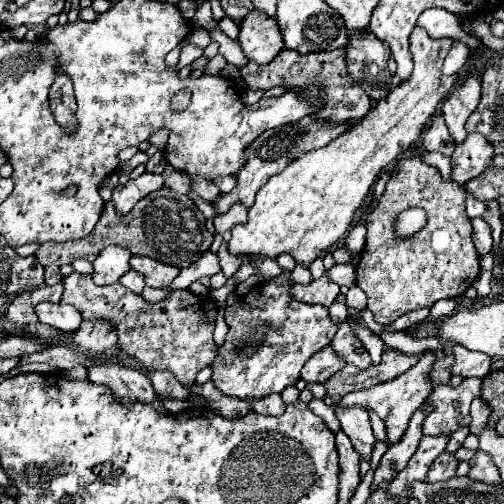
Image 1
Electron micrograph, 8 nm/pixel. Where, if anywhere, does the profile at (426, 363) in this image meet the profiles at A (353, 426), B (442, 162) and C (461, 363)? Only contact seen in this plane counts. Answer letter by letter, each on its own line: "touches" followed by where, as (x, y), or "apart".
A: touches (351, 406)
B: apart
C: apart

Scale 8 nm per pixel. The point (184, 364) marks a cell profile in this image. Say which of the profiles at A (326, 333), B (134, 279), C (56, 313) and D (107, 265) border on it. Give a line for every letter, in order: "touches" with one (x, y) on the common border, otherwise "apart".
A: touches (214, 357)
B: touches (128, 289)
C: touches (73, 307)
D: touches (102, 285)

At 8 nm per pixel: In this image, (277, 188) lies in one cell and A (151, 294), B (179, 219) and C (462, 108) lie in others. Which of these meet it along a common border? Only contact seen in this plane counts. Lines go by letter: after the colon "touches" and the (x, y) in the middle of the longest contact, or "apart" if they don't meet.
A: apart
B: apart
C: touches (452, 89)

